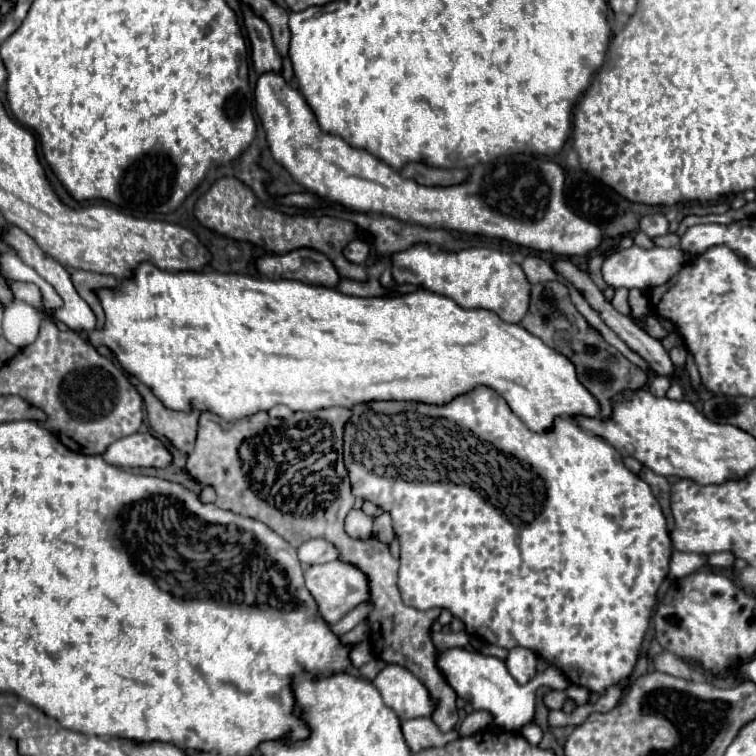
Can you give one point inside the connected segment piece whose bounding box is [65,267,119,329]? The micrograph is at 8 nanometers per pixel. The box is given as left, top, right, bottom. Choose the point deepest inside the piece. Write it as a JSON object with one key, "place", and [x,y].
{"place":[85,282]}

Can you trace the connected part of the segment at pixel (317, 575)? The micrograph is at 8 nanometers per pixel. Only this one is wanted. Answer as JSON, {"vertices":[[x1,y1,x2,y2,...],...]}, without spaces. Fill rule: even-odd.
{"vertices":[[339,559,331,561,331,563,325,563,325,565,311,565,311,567,305,569,303,577,305,577,305,585,307,585,309,593,315,597,319,617,329,625,339,621,347,611,365,603,367,597,369,597,369,587,367,587,365,573,361,573,355,565,343,563]]}

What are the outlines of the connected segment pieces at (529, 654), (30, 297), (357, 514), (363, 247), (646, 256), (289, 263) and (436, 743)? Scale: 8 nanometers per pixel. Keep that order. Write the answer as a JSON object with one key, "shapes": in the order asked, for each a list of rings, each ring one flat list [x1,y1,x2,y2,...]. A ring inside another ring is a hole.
{"shapes":[[[523,647,511,649,505,663,507,663,507,669,509,669,511,677,519,685,525,685,537,673,537,669,535,669,537,667,537,655,533,651,529,651,529,649,523,649]],[[11,283,11,289,13,289,17,301,25,301,25,303,33,305,37,311,43,311,41,293,33,283]],[[351,509,345,519,345,533,353,539,367,539,371,537,373,519,367,517,361,509]],[[355,239,355,241,351,241,347,247,345,247,345,251,343,251,343,255,351,261,351,263,365,263,365,259,367,259,367,255,369,255,369,245,365,243,365,241,361,241,361,239]],[[629,247,623,249,611,257,607,257,603,261,603,281,613,287,625,287,625,289,641,289,641,291,651,291,655,285,663,285,667,283,681,267,685,265,685,255,679,247,671,247,671,249,663,249,663,247,653,247,653,249,643,249,643,247]],[[307,247,285,255,263,255,255,265,267,279,295,279,327,287,335,287,339,283,339,273,333,263,323,253]],[[415,717,403,721,403,737,413,753,419,753,427,747,443,747,459,737,455,729,441,733,439,727,429,717]]]}

